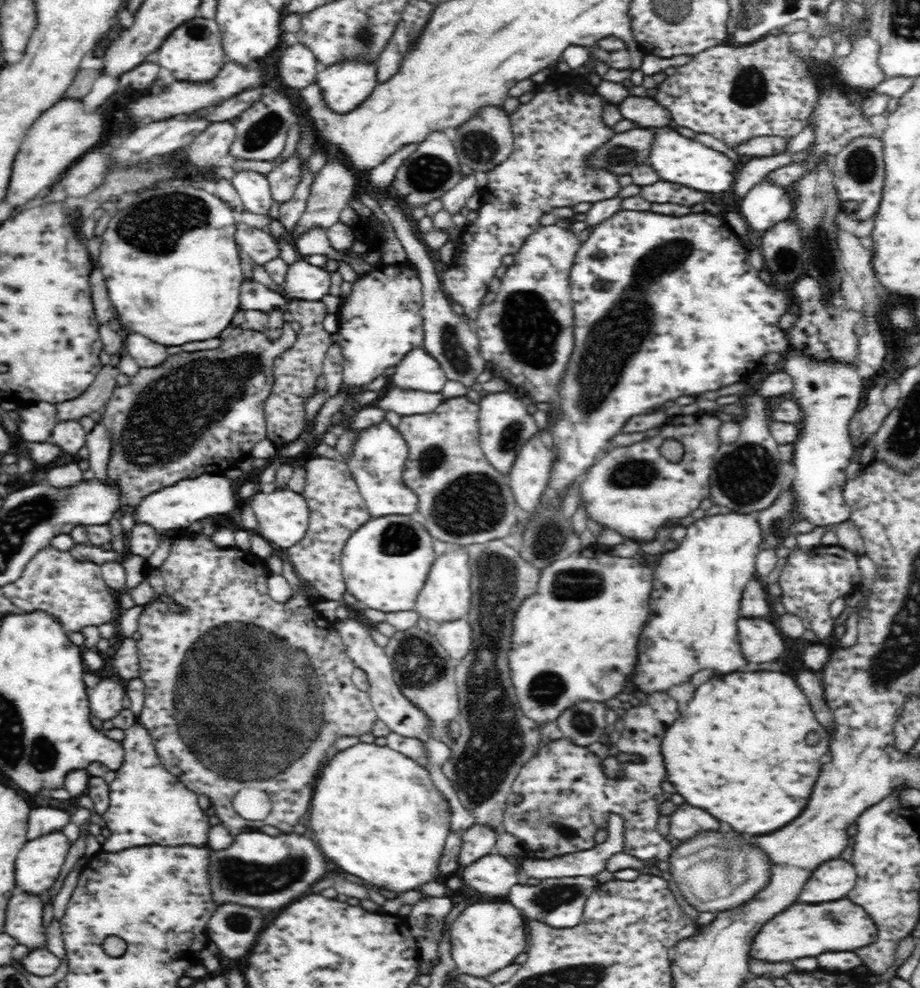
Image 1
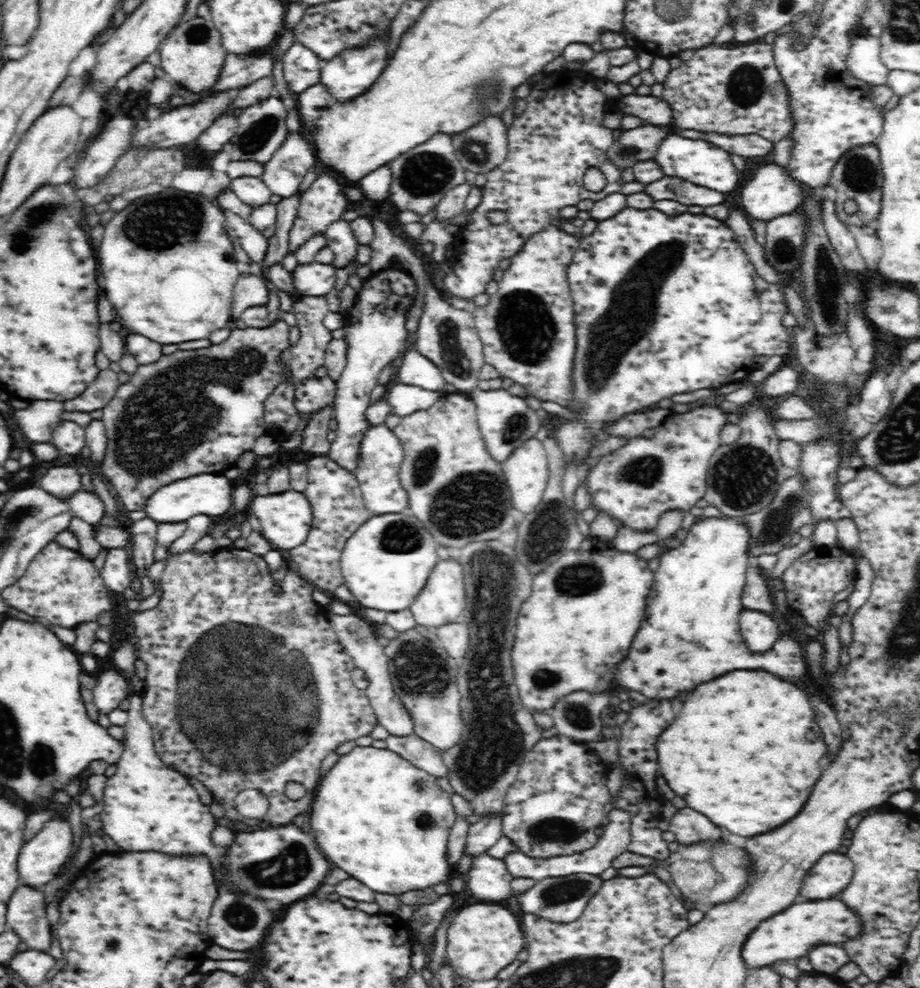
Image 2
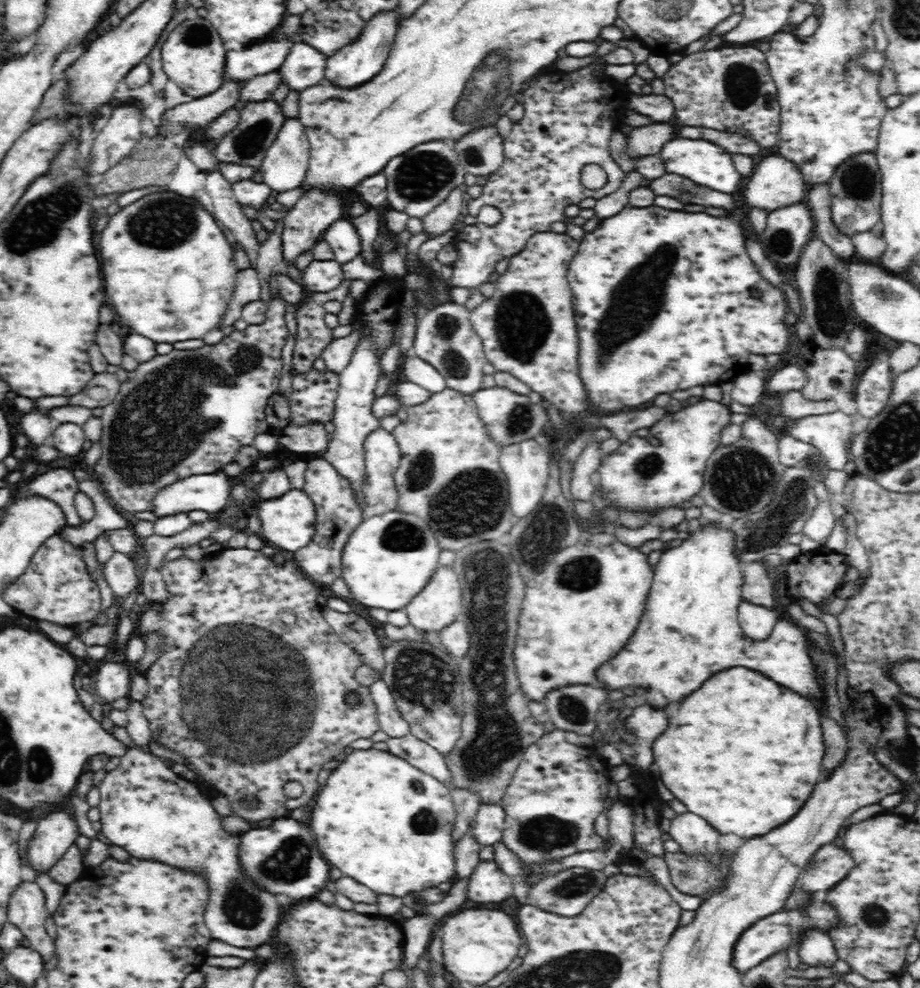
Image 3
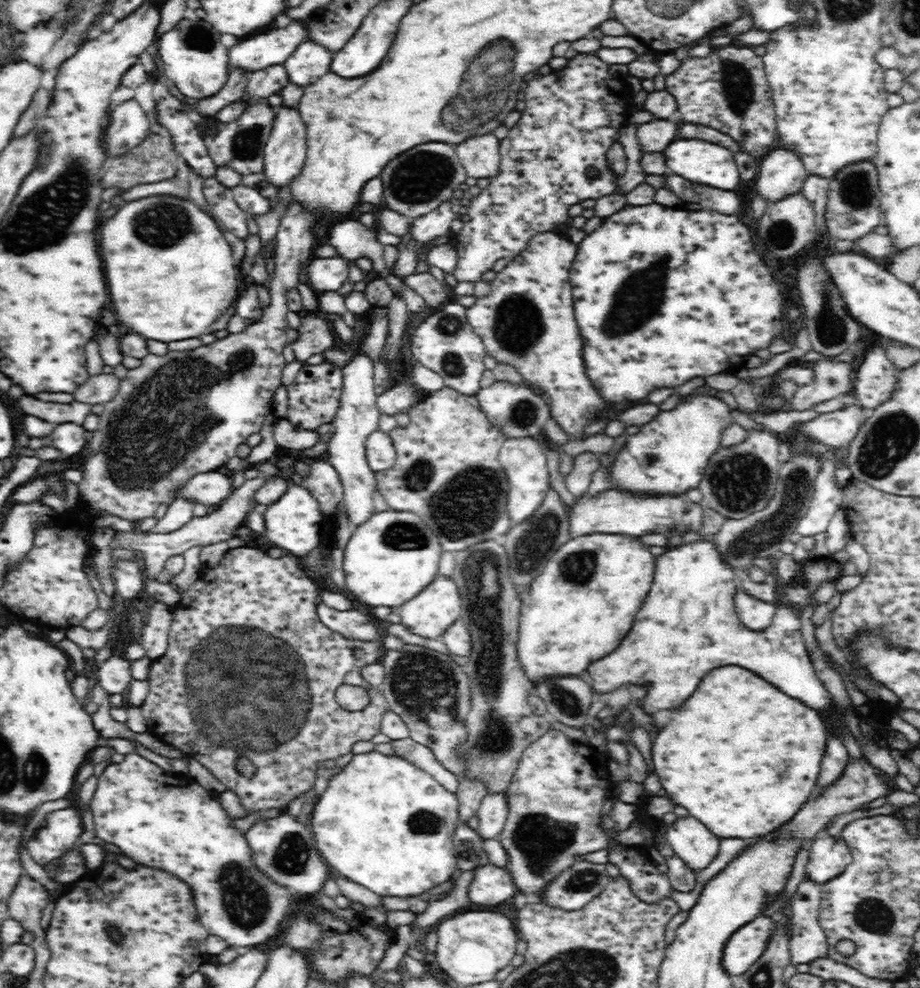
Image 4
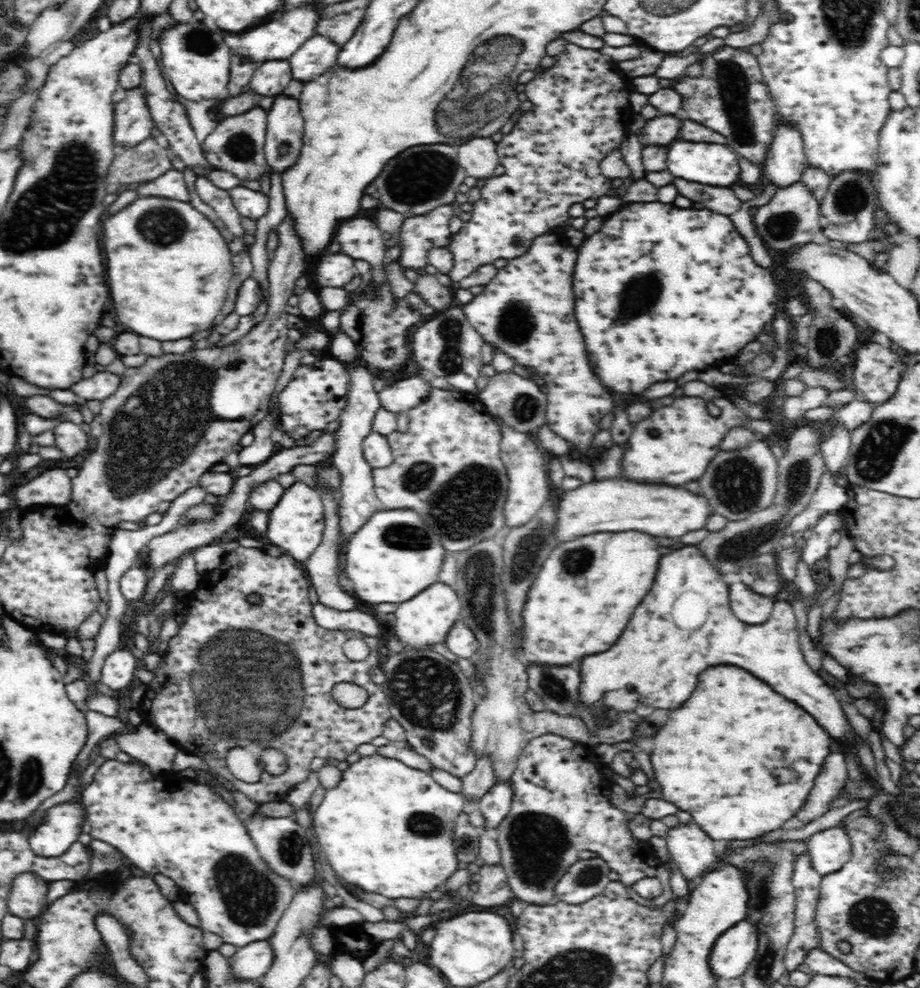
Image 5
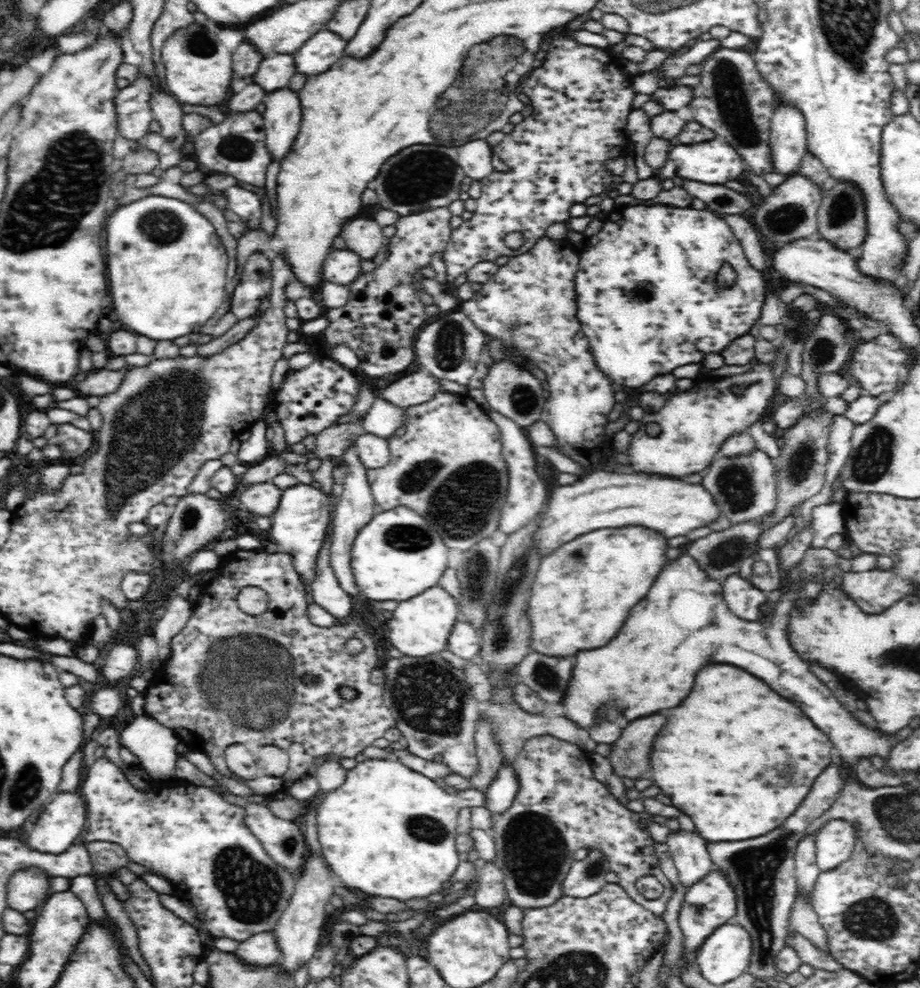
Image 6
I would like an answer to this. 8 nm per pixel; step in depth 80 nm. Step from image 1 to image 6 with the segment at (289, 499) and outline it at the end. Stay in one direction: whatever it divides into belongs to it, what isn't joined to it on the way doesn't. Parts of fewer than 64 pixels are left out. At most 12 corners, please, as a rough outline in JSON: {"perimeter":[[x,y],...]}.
{"perimeter":[[316,484],[282,492],[270,540],[306,586],[339,497]]}

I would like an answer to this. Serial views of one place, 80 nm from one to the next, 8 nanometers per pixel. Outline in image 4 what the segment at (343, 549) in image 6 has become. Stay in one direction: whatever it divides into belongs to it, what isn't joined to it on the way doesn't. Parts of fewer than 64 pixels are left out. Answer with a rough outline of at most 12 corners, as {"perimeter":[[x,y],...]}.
{"perimeter":[[367,354],[343,372],[328,438],[350,525],[374,513],[365,442],[381,412]]}

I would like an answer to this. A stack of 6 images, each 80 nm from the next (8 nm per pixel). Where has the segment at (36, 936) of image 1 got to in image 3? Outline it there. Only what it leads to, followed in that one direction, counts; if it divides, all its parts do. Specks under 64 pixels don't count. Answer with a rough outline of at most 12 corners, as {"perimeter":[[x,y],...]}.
{"perimeter":[[21,881],[10,898],[8,920],[40,953],[55,952],[44,929],[49,912],[42,889]]}

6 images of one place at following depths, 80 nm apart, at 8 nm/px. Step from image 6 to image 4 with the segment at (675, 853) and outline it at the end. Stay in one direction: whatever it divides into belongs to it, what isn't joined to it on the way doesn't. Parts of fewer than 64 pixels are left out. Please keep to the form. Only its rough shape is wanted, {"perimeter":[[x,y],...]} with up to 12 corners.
{"perimeter":[[696,818],[662,837],[690,869],[708,867],[720,840]]}

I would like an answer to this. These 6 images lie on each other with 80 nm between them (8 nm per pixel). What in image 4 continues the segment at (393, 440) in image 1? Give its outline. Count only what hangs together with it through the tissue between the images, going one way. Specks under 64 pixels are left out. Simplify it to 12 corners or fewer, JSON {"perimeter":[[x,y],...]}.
{"perimeter":[[374,431],[365,442],[366,458],[375,474],[396,464],[389,434]]}

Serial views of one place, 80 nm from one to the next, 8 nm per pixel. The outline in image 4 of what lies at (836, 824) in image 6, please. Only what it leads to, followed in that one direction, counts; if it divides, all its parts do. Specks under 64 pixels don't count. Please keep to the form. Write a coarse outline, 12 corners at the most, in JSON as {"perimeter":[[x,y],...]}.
{"perimeter":[[841,836],[814,839],[806,877],[819,884],[853,860]]}

